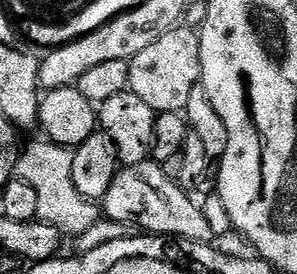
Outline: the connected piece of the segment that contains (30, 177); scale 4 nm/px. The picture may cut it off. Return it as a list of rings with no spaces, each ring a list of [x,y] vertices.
[[[38,139],[20,150],[18,167],[16,169],[16,178],[27,182],[35,191],[37,191],[37,219],[45,222],[47,225],[57,227],[62,236],[81,235],[93,228],[99,217],[101,219],[101,209],[96,202],[84,199],[73,184],[73,151],[64,148],[62,145],[55,145],[45,139]]]

